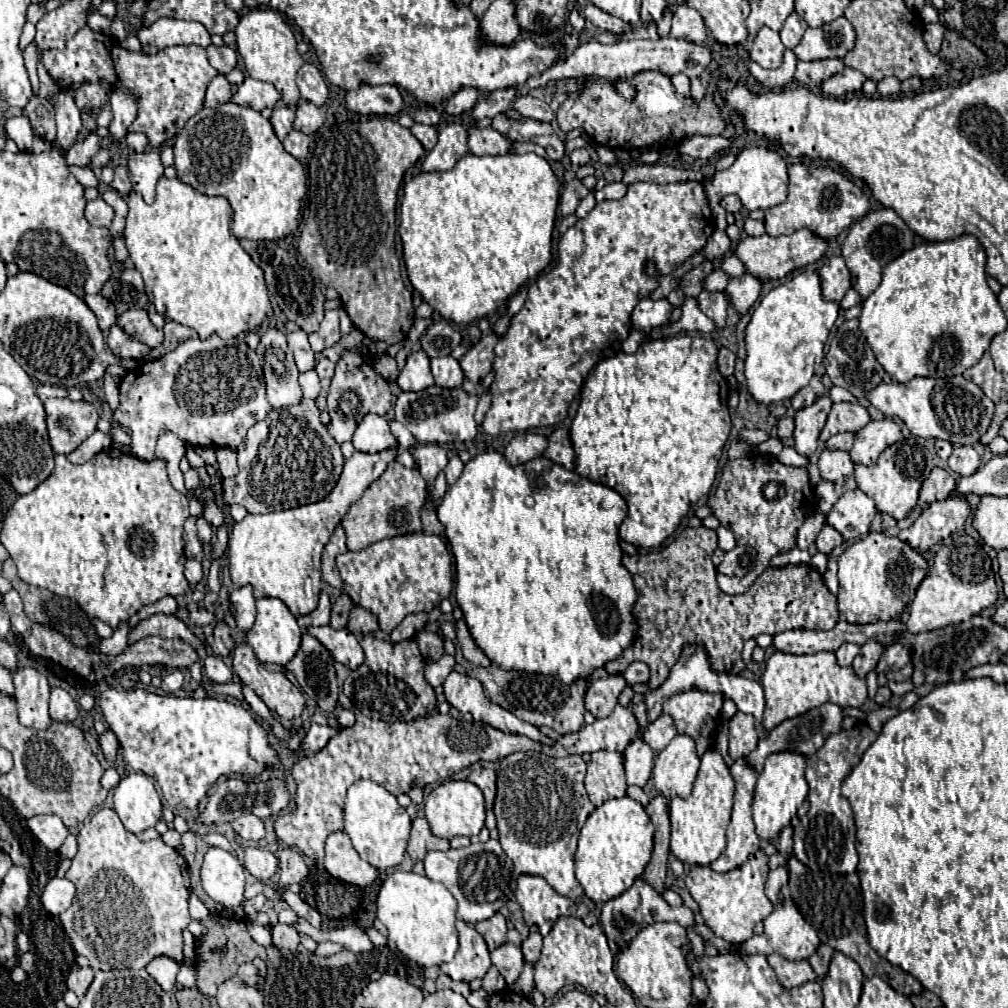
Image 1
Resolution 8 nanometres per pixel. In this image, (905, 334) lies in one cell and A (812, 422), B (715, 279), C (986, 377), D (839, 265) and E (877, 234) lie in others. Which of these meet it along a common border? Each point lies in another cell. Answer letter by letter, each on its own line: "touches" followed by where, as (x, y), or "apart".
A: apart
B: apart
C: touches (976, 361)
D: apart
E: touches (882, 271)

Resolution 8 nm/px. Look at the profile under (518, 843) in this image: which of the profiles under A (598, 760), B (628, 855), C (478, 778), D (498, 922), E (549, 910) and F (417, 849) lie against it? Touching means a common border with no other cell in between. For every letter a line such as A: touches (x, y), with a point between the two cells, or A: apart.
A: touches (586, 789)
B: touches (574, 853)
C: touches (495, 790)
D: apart
E: touches (548, 884)
F: apart

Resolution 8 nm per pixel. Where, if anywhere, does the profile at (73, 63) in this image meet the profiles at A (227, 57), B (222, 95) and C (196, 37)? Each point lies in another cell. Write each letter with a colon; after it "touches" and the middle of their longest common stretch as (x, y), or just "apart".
A: touches (209, 62)
B: touches (206, 89)
C: touches (173, 46)

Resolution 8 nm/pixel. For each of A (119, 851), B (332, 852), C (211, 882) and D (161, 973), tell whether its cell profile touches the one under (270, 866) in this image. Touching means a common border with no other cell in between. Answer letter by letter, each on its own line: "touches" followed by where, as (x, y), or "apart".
A: apart
B: apart
C: touches (244, 868)
D: apart

